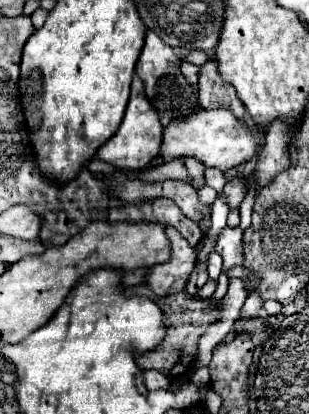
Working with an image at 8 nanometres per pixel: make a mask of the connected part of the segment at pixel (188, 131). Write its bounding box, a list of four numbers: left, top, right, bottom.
[160,109,262,173]

